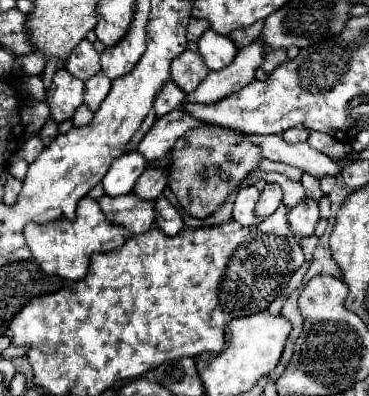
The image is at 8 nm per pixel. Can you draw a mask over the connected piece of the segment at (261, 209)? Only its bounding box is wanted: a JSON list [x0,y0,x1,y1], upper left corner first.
[256,184,282,218]

